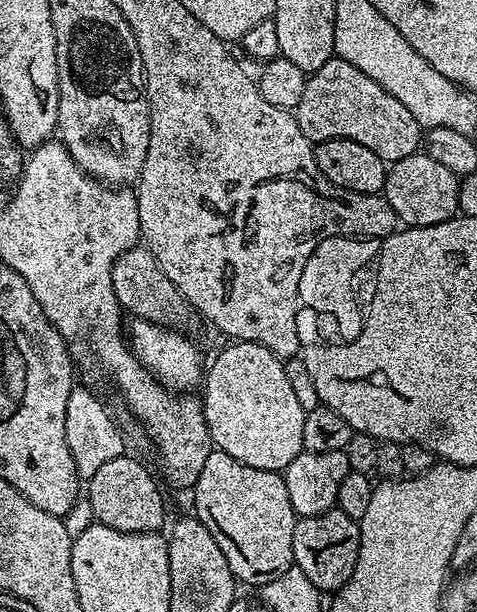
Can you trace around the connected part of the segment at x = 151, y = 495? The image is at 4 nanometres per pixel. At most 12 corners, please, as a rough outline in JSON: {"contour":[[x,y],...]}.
{"contour":[[126,453],[87,481],[94,520],[160,532],[165,499]]}

